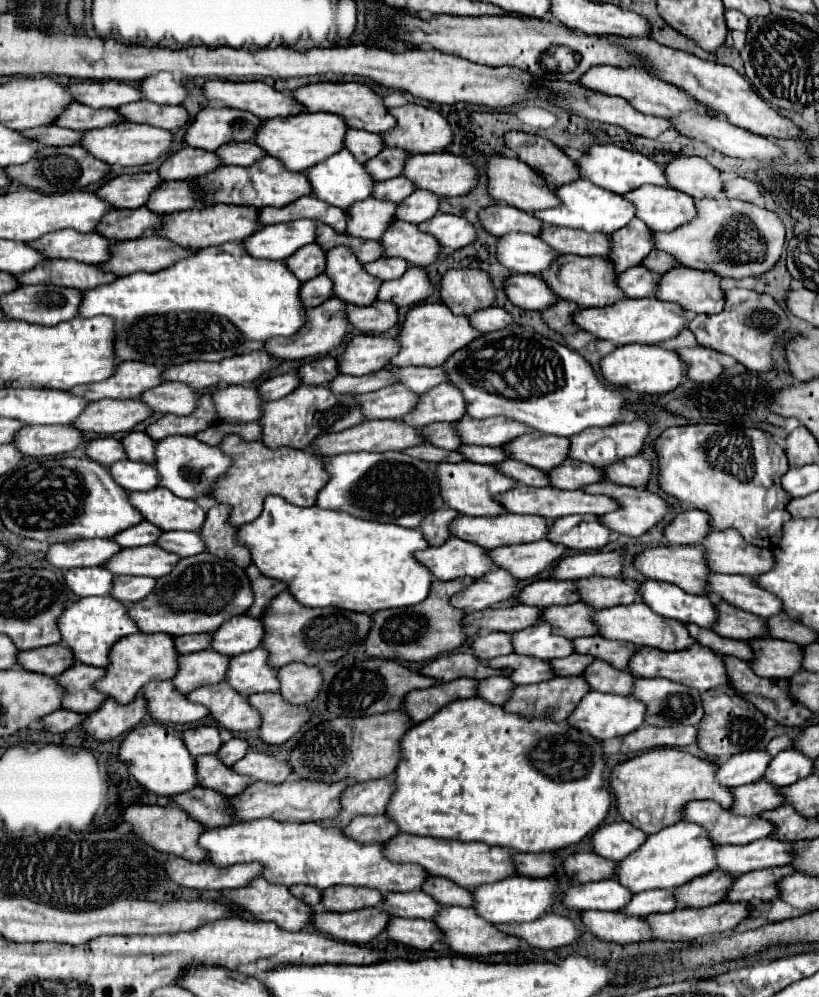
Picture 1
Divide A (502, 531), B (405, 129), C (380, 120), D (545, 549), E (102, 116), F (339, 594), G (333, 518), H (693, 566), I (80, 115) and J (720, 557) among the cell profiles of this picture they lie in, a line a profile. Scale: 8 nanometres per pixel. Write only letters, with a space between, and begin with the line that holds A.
A
B
C
D
E I
F G
H
J

